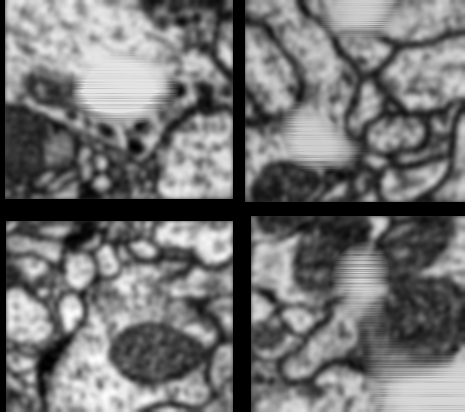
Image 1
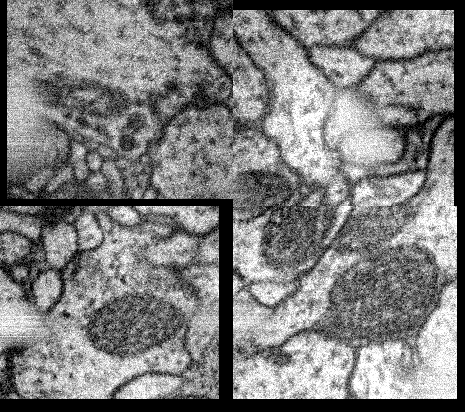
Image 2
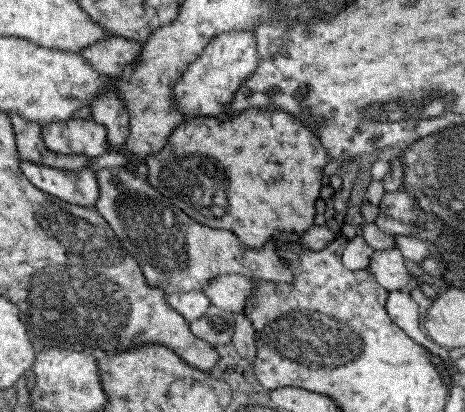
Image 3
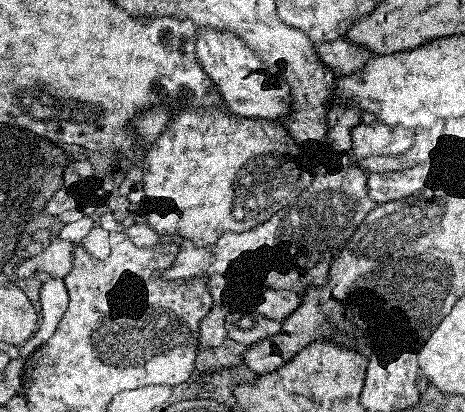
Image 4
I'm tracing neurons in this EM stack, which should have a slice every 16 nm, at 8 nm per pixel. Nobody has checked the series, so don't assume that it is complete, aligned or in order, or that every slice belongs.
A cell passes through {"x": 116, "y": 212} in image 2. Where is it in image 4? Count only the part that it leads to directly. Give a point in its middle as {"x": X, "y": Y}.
{"x": 140, "y": 233}

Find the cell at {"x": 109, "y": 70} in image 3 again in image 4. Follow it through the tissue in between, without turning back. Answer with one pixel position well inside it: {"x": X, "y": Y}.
{"x": 344, "y": 59}

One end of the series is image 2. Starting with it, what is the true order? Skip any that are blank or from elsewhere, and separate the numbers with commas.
2, 1, 3, 4

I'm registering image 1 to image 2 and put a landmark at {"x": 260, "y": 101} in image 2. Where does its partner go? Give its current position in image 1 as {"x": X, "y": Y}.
{"x": 290, "y": 92}

